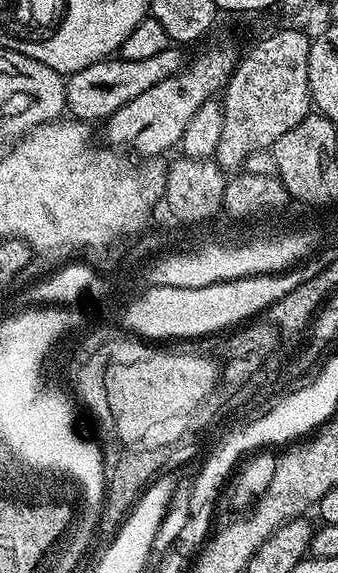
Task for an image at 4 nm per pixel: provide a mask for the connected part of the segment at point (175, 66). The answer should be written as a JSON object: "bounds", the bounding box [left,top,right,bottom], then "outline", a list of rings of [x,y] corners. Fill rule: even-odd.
{"bounds":[65,46,185,122],"outline":[[[169,46],[153,58],[141,58],[141,62],[108,58],[93,62],[93,66],[85,66],[85,70],[70,73],[65,80],[66,111],[74,119],[84,122],[106,121],[108,116],[121,110],[125,102],[133,102],[133,98],[145,94],[145,90],[151,89],[152,86],[157,86],[157,82],[165,82],[171,76],[183,71],[185,67],[183,52],[182,47]]]}

